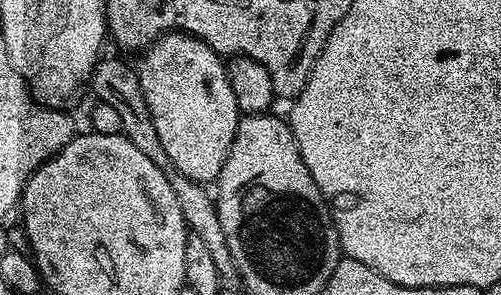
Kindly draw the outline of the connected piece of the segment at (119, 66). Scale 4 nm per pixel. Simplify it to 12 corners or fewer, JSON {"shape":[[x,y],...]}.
{"shape":[[104,58],[90,77],[127,136],[164,171],[191,235],[235,277],[213,193],[162,150],[139,71]]}

